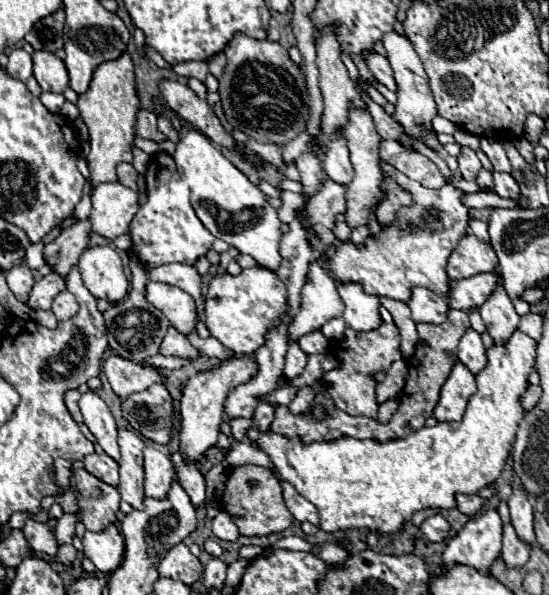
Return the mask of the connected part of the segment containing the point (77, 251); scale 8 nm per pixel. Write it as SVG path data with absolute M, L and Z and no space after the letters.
M90 220L76 222L64 228L62 234L44 248L46 262L52 266L52 270L66 276L72 270L72 266L78 264L80 254L88 248L90 234L92 234Z

